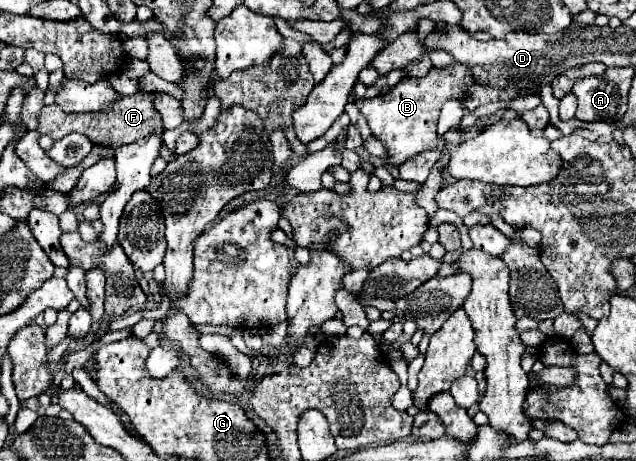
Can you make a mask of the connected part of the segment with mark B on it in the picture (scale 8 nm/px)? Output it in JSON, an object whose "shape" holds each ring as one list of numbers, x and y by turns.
{"shape":[[454,63,452,67,444,67,444,69,434,67,434,69,430,69,430,73,426,77,420,77,420,79,404,77,388,93,376,95,372,99,356,99,354,103,360,109,360,113,366,117,372,133,382,141,386,155,388,155,386,157,388,165,400,167,410,157,414,157,422,151,428,151,428,149,436,149,438,115,440,115,444,101,448,101,450,97,462,101,462,105,472,111,488,101,500,101,500,99,508,101,522,93,532,93,532,91,520,91,514,87,494,89,494,87,474,85,470,69,460,63]]}

